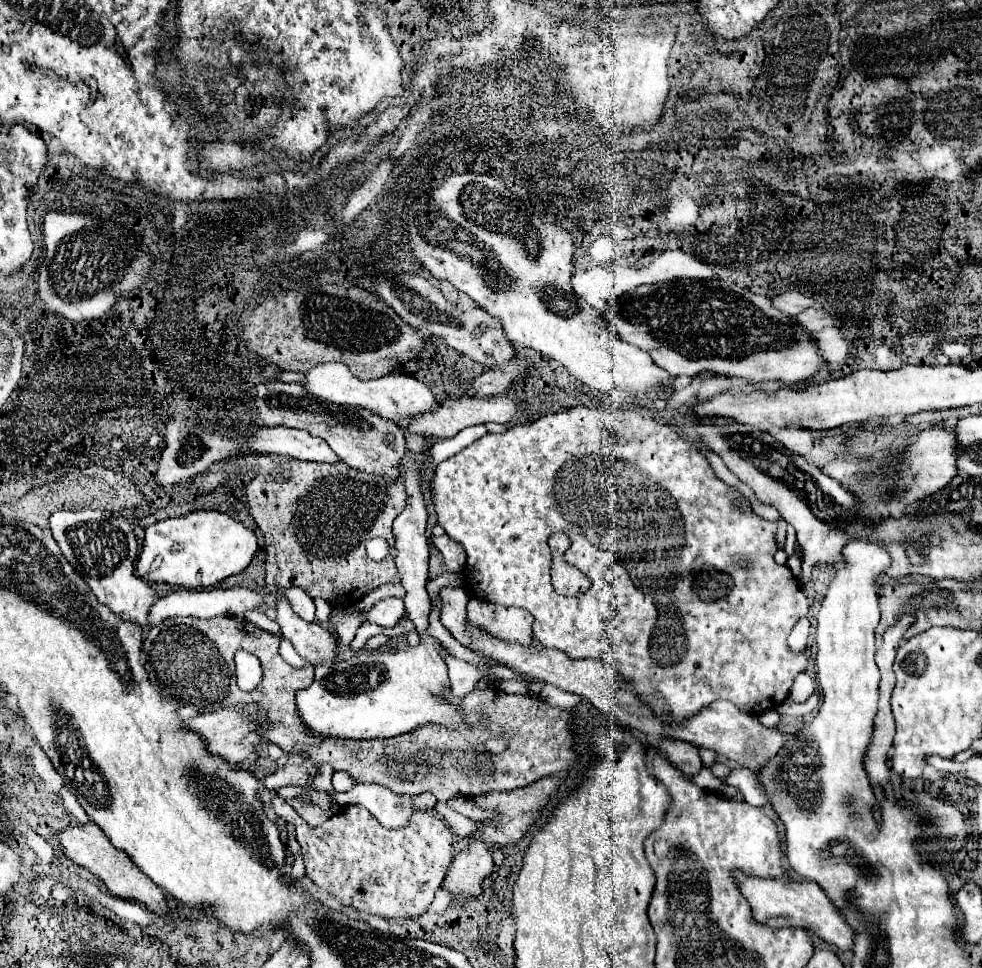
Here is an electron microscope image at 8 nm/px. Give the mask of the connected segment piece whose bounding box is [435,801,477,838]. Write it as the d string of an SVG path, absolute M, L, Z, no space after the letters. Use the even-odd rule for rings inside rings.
M438 801L435 809L439 816L448 823L452 832L458 836L469 838L471 837L469 835L476 832L476 823L458 812L453 812L446 802Z

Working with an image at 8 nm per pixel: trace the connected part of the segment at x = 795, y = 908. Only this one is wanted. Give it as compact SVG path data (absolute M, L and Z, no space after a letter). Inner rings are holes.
M744 875L740 879L746 900L752 907L754 919L772 927L804 927L820 939L840 947L842 951L852 951L854 929L848 925L842 911L830 901L826 891L812 881L792 881L792 879L756 879Z

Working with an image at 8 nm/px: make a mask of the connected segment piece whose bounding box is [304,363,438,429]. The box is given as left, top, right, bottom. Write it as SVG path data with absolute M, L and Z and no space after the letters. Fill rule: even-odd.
M324 363L316 365L306 373L304 387L316 395L318 399L332 399L336 403L356 405L370 409L386 419L396 421L404 429L404 421L412 413L422 413L424 409L432 409L432 405L438 405L430 393L430 389L420 383L416 377L406 373L390 373L386 377L380 377L376 381L360 381L356 375L350 373L350 369L344 363Z

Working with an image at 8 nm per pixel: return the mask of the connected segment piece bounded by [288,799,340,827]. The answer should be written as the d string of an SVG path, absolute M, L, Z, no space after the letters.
M288 799L288 803L296 809L296 813L298 813L310 827L318 827L318 825L322 825L328 817L336 815L338 809L340 809L336 803L334 803L330 809L320 809L318 805L302 803L302 801L298 801L298 799Z

